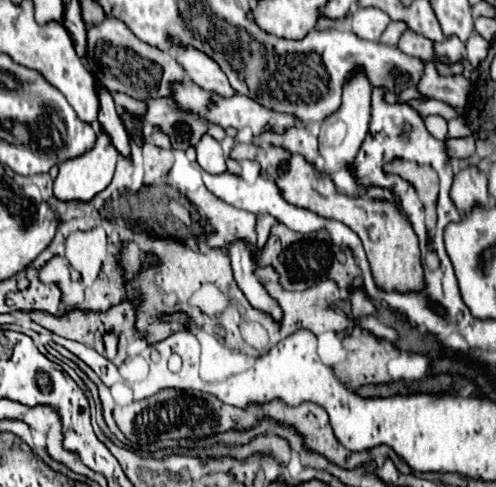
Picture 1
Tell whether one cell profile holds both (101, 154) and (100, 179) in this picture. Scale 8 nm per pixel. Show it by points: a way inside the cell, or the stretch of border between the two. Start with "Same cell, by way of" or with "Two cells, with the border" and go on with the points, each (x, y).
Same cell, by way of (99, 167)

